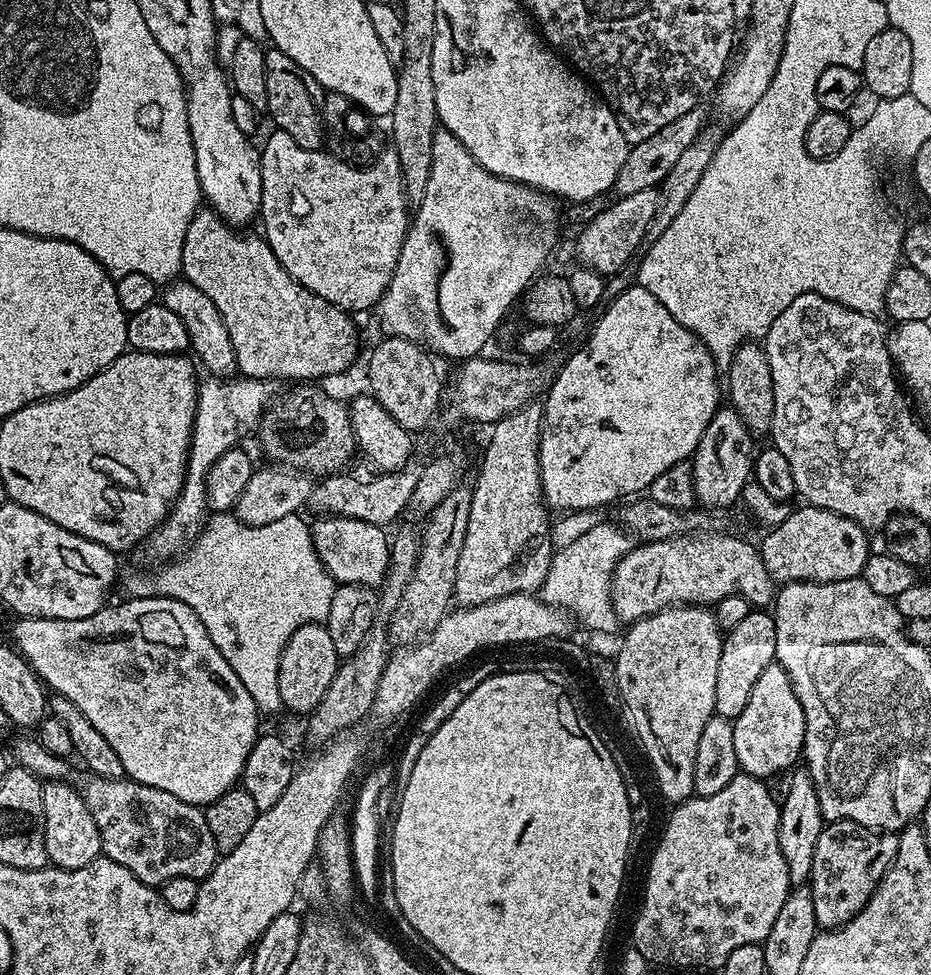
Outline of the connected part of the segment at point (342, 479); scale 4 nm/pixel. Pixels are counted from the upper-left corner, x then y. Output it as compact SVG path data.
M405 466L397 473L383 473L370 482L354 482L350 474L329 474L313 487L307 507L313 508L316 514L358 518L362 522L389 526L400 515L405 515L410 494L414 494L414 486L418 486L421 469L412 467Z

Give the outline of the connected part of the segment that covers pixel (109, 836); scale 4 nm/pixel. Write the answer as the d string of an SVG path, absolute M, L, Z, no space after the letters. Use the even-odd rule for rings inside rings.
M87 770L81 773L74 780L74 787L98 826L100 850L107 859L126 866L130 874L155 888L178 877L200 881L212 872L220 851L199 805L186 803L166 790L139 784L137 780L111 780Z

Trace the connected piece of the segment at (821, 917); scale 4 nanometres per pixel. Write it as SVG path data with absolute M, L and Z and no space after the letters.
M833 820L825 823L822 834L818 834L818 846L814 846L814 862L810 877L814 916L821 929L831 930L840 927L850 918L854 918L854 914L858 914L862 906L866 906L866 902L880 885L880 880L886 874L886 870L894 862L899 845L900 838L895 832L867 828L853 820Z

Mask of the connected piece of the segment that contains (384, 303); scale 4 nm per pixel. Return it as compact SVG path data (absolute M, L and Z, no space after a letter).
M442 126L437 127L434 134L434 158L430 166L430 182L426 182L426 194L422 194L422 202L411 217L392 281L384 291L384 296L378 305L380 324L384 327L383 335L385 337L403 336L406 340L423 342L437 357L438 355L449 356L450 359L456 360L455 362L463 362L481 355L485 351L483 348L491 342L496 327L503 322L504 315L511 310L512 303L515 300L517 303L533 281L541 275L540 267L547 262L548 255L556 248L556 204L557 201L553 197L538 188L490 174L472 157L470 150L466 150L466 146L462 146L462 142L454 138L454 134L450 134Z

